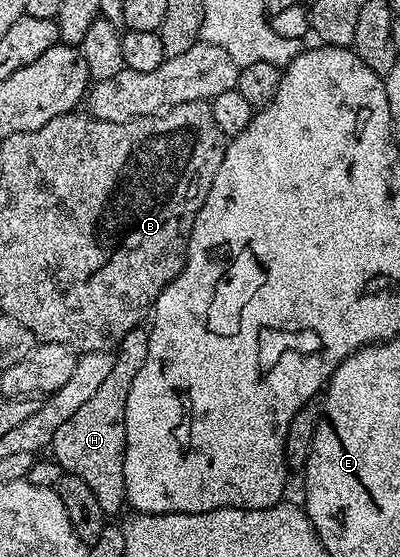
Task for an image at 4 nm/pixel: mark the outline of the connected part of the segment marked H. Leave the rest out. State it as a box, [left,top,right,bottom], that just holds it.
[51,327,149,518]

